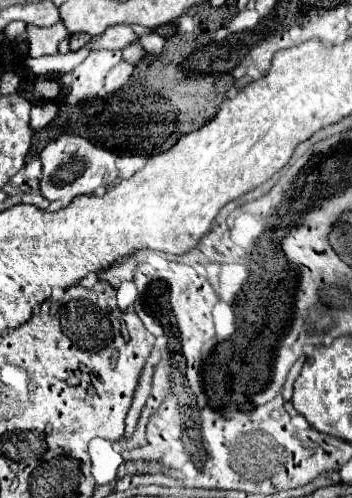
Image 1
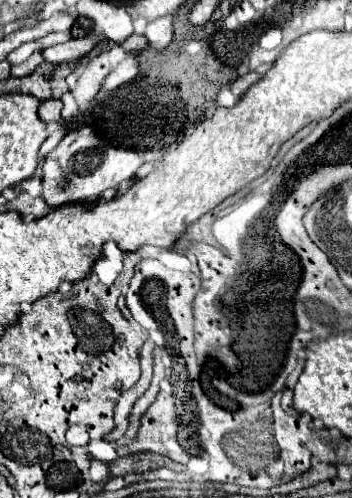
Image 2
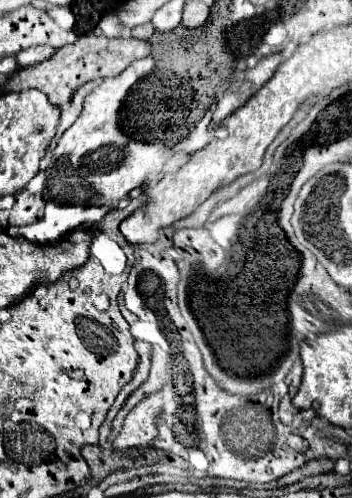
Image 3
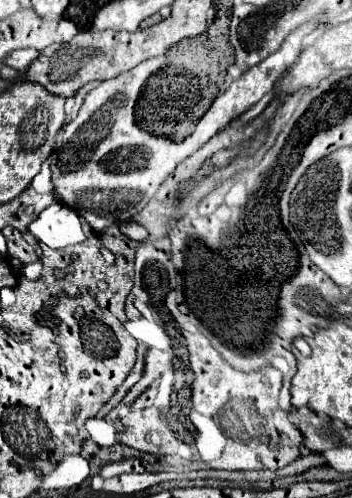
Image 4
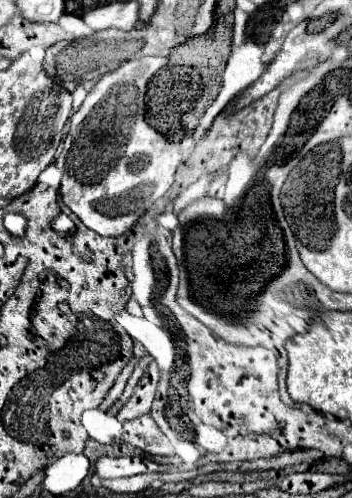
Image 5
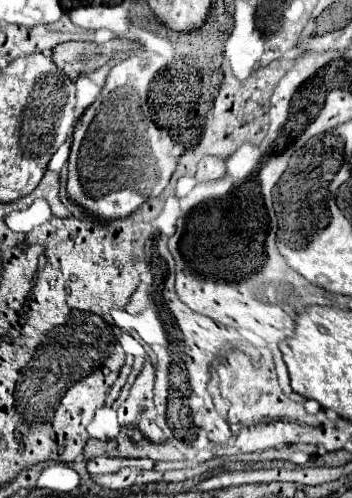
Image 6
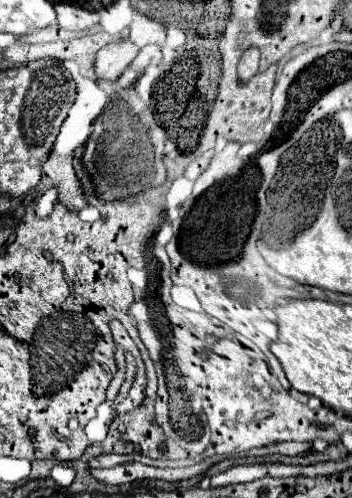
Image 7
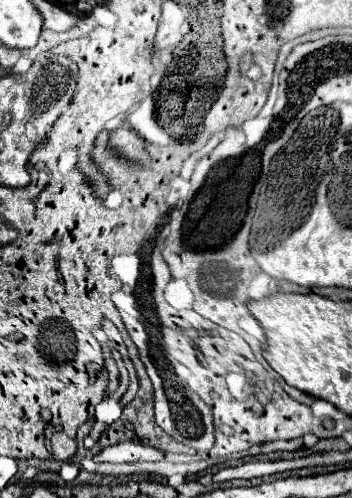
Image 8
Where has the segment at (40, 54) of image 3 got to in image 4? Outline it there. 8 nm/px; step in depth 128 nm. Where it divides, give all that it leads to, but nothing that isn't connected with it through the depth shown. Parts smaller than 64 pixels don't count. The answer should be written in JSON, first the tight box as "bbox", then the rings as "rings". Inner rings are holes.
{"bbox":[4,48,38,70],"rings":[[[22,48],[22,50],[16,50],[16,52],[8,54],[8,56],[4,58],[4,64],[12,66],[12,68],[16,68],[16,70],[24,70],[24,68],[26,68],[26,66],[36,58],[36,56],[38,56],[36,50]]]}

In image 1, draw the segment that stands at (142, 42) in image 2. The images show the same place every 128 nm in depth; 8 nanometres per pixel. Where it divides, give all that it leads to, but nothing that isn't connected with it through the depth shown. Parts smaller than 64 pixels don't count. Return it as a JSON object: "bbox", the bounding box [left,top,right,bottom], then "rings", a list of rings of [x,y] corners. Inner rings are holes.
{"bbox":[124,42,146,64],"rings":[[[134,42],[134,44],[130,44],[130,46],[126,46],[124,50],[124,60],[126,62],[130,62],[130,64],[136,64],[146,52],[144,52],[144,48],[140,46],[140,42]]]}

